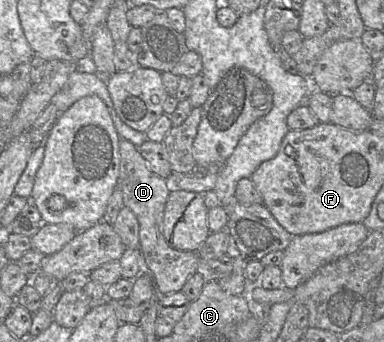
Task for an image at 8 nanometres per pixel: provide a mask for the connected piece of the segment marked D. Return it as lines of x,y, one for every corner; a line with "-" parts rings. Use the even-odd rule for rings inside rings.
130,141
119,143
120,172
118,187
123,194
124,206
128,207
139,222
140,251
144,269
150,273
159,295
164,296
181,291
188,278
197,273
199,256
193,251
173,248
163,234
163,219
168,196
173,189
166,179
151,171
139,149

